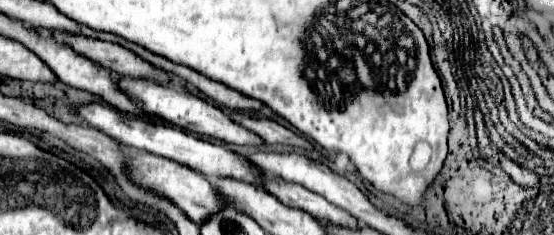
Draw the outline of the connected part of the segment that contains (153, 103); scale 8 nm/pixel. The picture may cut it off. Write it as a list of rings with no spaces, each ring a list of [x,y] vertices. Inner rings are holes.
[[[121,78],[121,88],[135,98],[135,102],[139,102],[139,106],[147,112],[147,114],[155,114],[175,126],[181,126],[189,132],[195,132],[195,134],[201,134],[201,136],[211,136],[211,138],[217,138],[217,140],[223,140],[223,142],[229,142],[229,144],[239,144],[239,146],[261,146],[263,140],[247,130],[245,126],[241,126],[239,122],[231,120],[221,108],[205,102],[203,98],[199,96],[193,96],[189,92],[183,92],[183,90],[177,90],[173,86],[165,86],[165,84],[155,84],[155,82],[145,82],[145,80],[133,80],[133,78]]]

